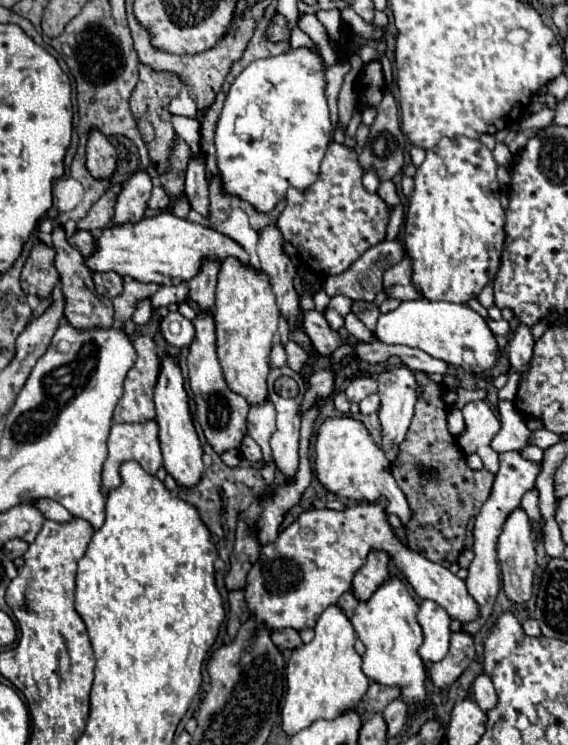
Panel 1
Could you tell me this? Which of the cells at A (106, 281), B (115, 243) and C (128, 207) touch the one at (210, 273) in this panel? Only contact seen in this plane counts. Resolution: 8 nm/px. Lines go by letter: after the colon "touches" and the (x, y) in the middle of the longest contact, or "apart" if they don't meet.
A: apart
B: touches (201, 264)
C: apart

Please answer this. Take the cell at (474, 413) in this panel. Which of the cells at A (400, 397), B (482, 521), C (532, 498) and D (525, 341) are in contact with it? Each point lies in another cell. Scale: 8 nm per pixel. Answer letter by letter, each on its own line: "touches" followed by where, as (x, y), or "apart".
A: apart
B: touches (498, 464)
C: apart
D: apart

